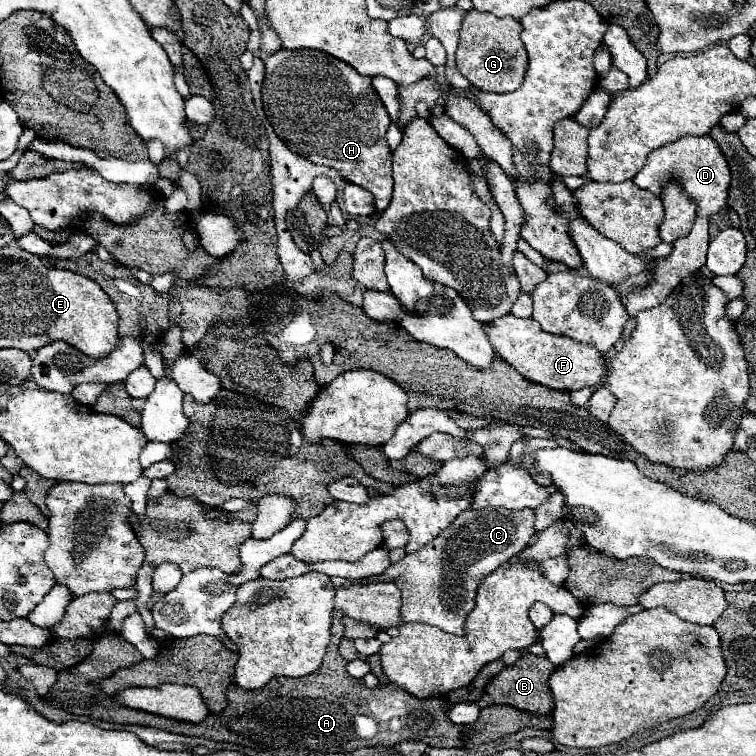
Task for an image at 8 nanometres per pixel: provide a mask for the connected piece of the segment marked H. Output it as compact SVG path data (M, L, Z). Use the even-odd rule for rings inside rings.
M278 50L266 58L266 76L262 84L262 104L264 112L276 132L276 136L288 146L290 152L304 156L314 164L322 164L340 172L346 182L362 186L374 196L376 212L382 212L392 198L392 168L390 168L390 148L386 142L386 130L390 126L390 116L384 104L378 100L374 88L370 88L370 78L354 72L346 62L320 50Z

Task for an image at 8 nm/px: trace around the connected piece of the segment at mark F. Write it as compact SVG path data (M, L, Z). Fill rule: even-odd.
M506 314L486 324L486 332L500 358L516 368L522 376L538 384L546 384L554 390L572 392L584 386L592 386L604 378L606 362L602 356L598 356L598 352L586 348L586 344L568 340L566 336L544 332L532 318L516 318L512 314Z

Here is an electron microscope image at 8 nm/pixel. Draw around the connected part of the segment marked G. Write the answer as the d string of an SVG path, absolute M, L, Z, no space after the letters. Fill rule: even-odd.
M470 10L460 30L460 44L456 50L456 64L462 76L478 90L510 92L516 90L528 68L528 54L520 40L522 24L514 18L496 18L494 14Z

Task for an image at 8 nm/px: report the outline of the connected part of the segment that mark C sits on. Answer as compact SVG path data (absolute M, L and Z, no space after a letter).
M466 510L430 544L392 564L370 582L394 582L402 592L402 622L436 626L450 634L464 634L466 616L474 608L476 588L494 568L522 552L534 536L534 510Z

